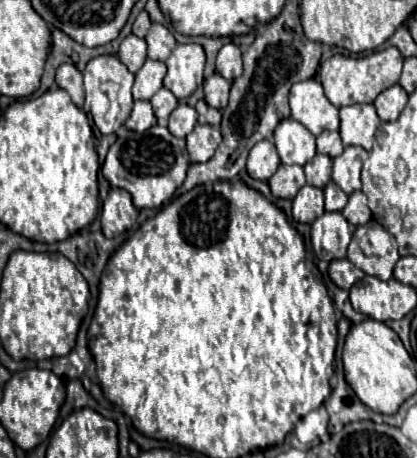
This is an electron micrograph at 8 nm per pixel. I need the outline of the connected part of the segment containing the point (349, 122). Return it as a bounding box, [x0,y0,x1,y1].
[339,105,381,151]

